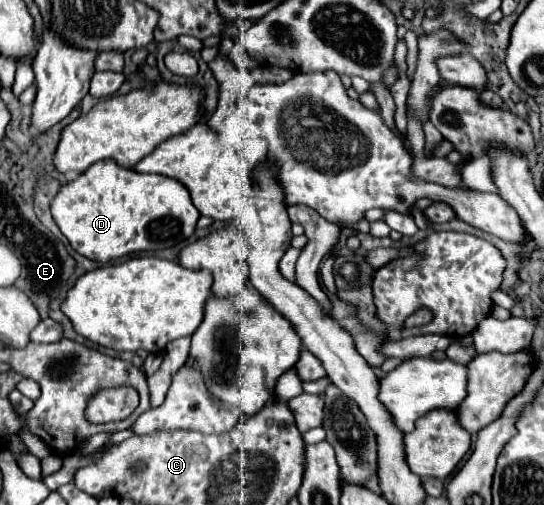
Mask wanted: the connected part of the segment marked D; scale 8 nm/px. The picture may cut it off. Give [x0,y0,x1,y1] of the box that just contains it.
[50,162,200,262]

